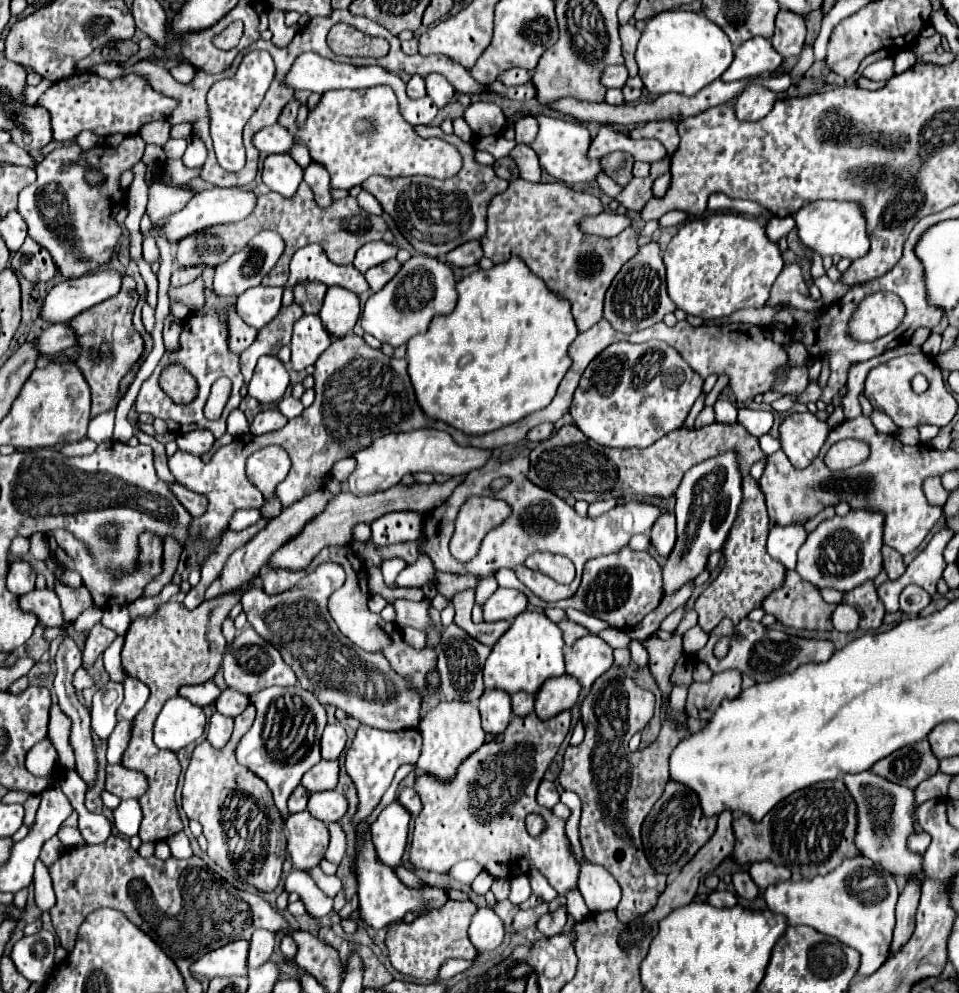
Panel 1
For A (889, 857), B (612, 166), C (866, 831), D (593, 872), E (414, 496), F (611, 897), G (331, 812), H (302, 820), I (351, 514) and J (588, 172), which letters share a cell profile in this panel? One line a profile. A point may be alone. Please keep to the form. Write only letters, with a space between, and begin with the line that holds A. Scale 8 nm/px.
A C
B
D F
E I
G
H
J

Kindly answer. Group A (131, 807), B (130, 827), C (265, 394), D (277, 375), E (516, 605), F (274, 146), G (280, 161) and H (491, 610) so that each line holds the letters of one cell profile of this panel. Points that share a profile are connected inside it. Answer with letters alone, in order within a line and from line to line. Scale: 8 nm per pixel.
A B
C D
E H
F
G

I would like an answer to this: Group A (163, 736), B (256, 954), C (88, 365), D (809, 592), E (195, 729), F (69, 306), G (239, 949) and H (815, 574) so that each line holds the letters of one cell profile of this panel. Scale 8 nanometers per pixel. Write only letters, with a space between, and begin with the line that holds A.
A E
B
C
D
F
G
H

